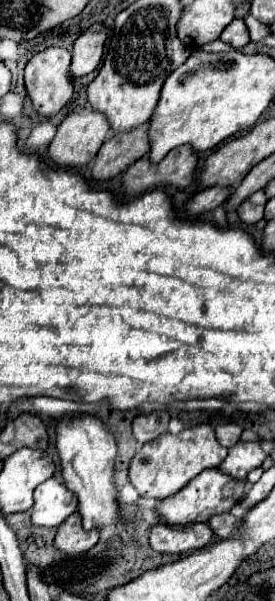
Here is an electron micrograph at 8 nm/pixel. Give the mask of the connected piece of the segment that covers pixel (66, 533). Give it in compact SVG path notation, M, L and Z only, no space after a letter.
M72 514L72 518L68 518L60 524L56 540L54 540L56 548L70 556L88 552L96 542L98 542L98 530L84 532L80 514Z

